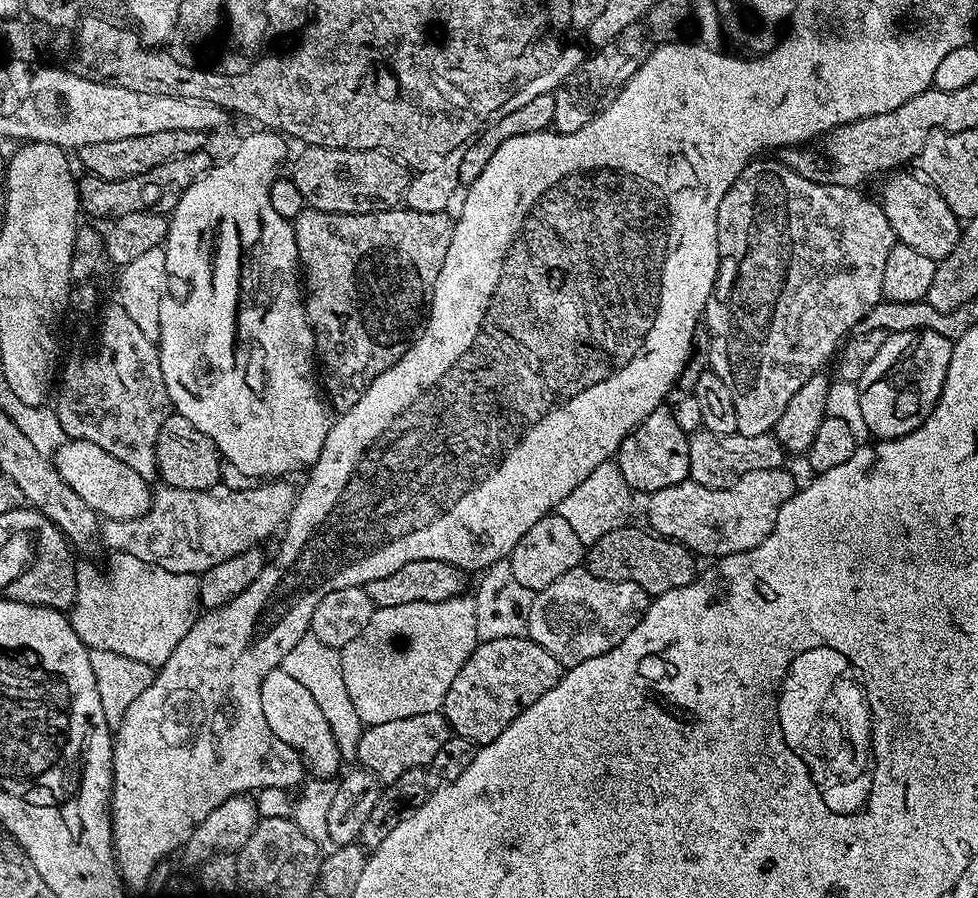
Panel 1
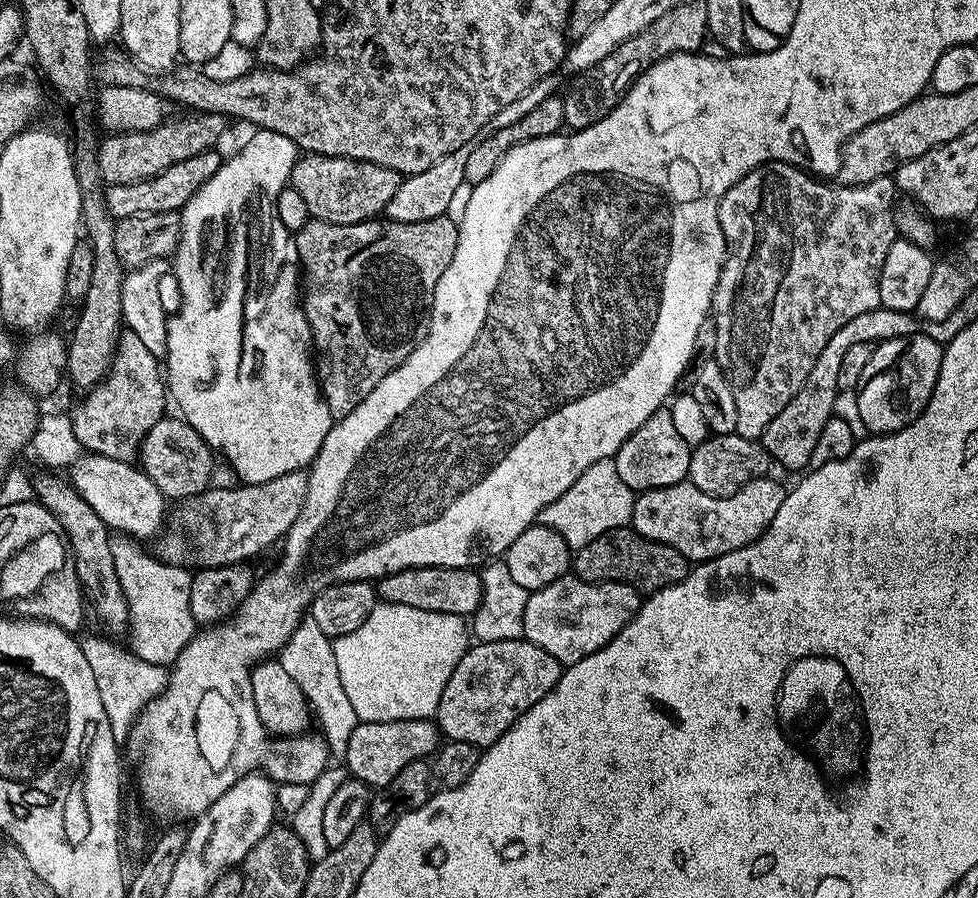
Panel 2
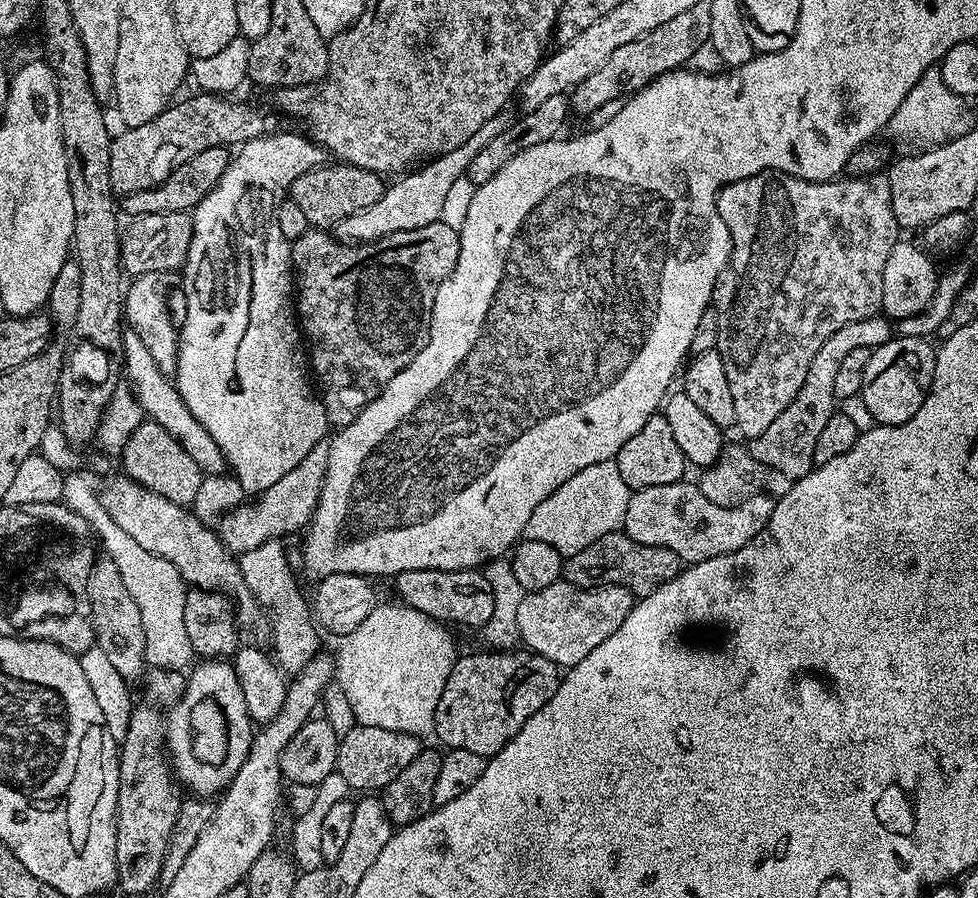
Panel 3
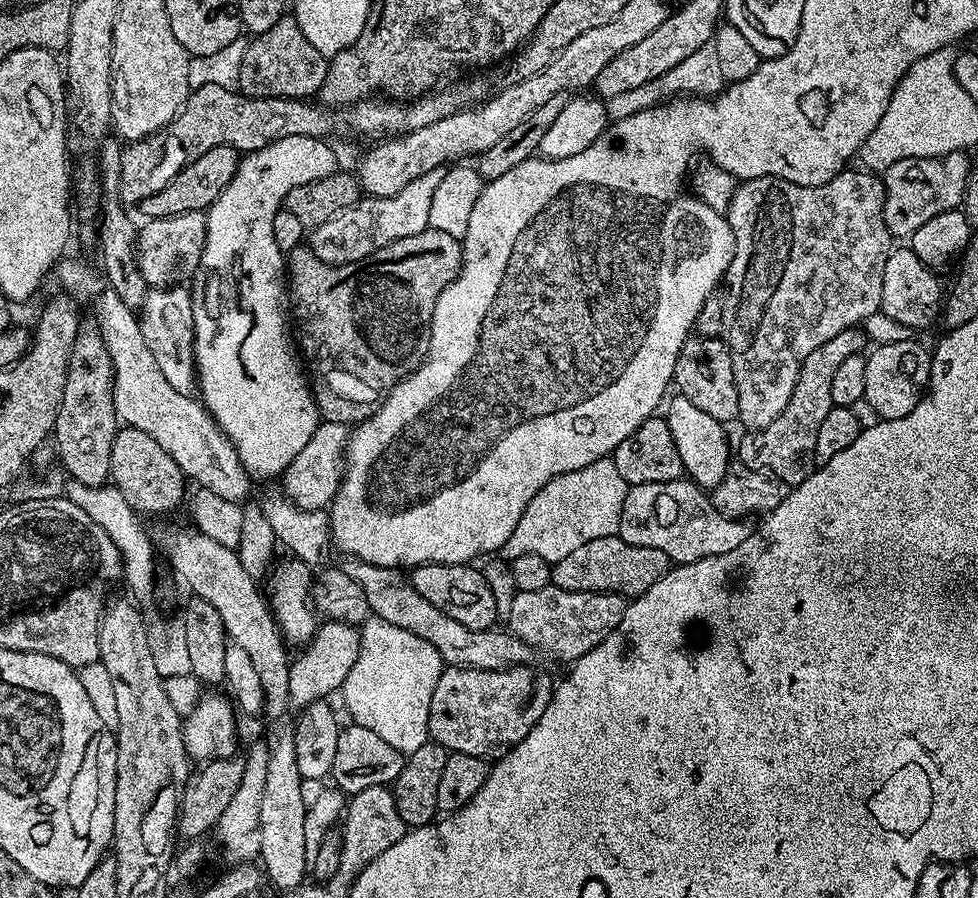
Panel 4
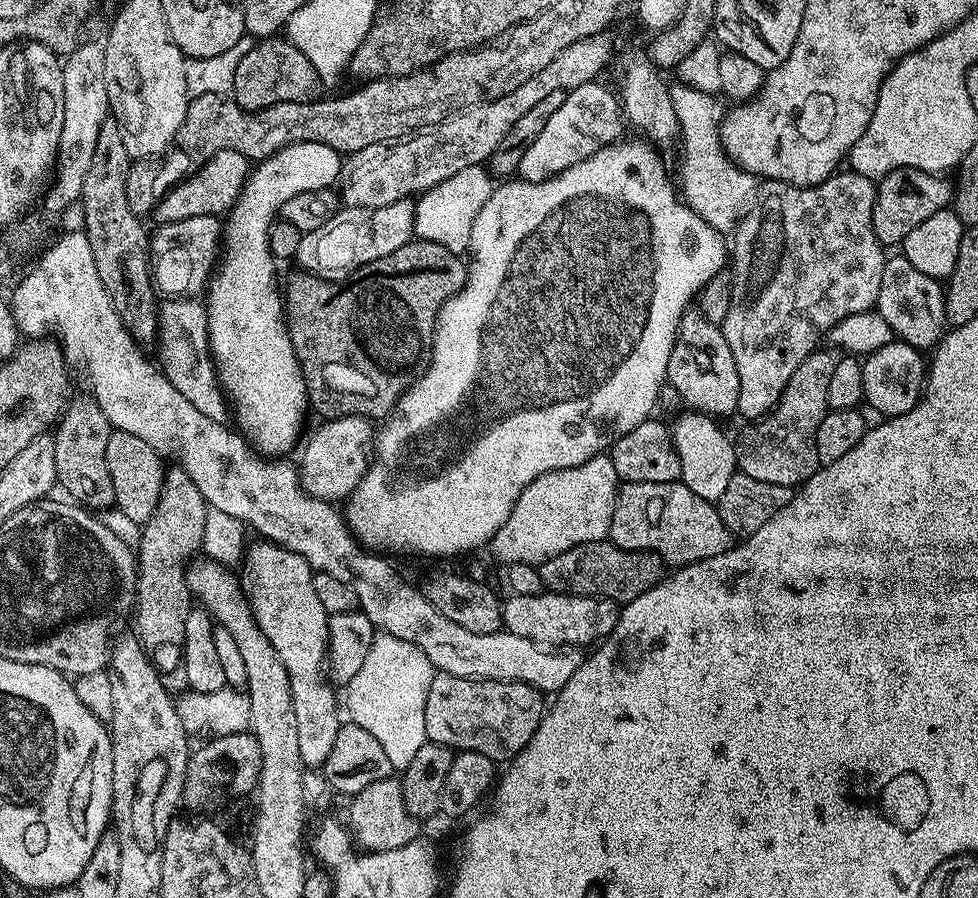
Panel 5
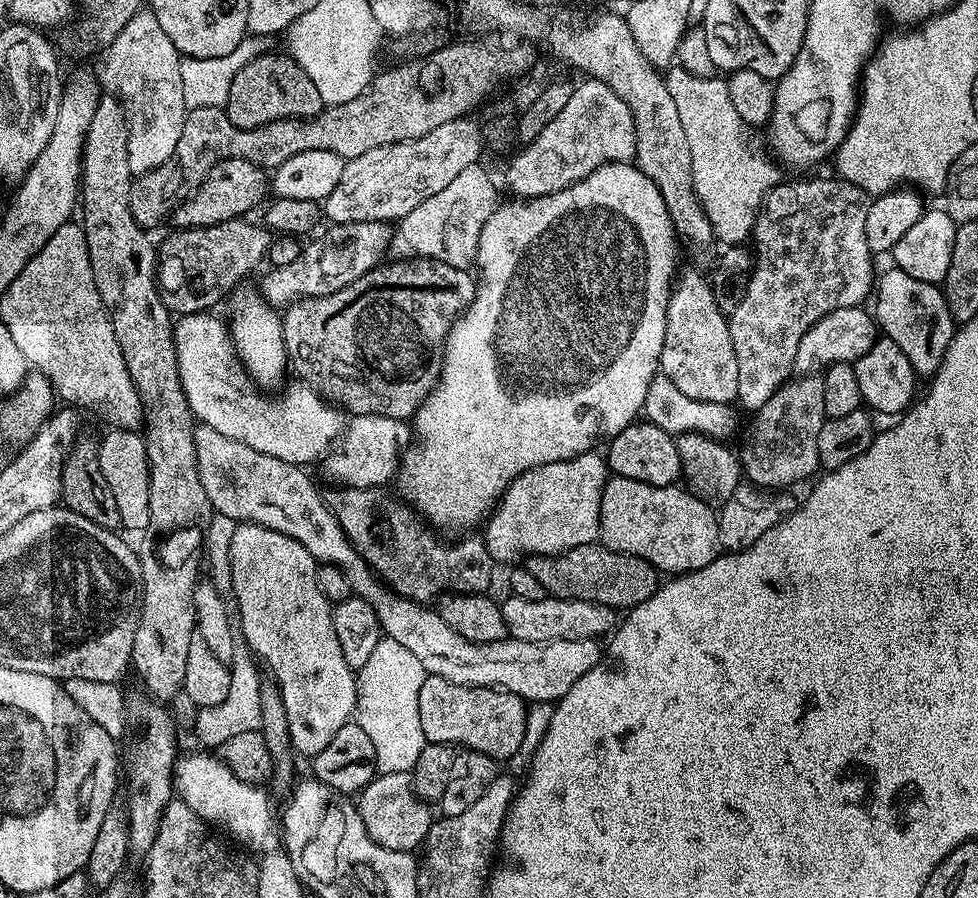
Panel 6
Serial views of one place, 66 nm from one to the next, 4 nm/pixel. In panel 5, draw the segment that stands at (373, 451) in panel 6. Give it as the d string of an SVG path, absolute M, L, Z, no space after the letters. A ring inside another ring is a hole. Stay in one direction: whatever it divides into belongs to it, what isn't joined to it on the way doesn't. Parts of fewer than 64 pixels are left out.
M343 416L337 420L325 419L323 423L304 448L304 465L301 463L298 468L300 483L314 498L344 502L360 485L368 469L374 424L367 416Z

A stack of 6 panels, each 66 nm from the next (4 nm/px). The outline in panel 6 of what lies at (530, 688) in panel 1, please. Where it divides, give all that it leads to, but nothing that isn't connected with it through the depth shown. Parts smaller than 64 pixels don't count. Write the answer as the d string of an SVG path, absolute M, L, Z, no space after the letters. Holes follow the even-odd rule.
M425 675L419 690L418 718L427 743L459 746L486 754L497 762L519 753L527 717L525 700L498 688L471 688L437 675Z

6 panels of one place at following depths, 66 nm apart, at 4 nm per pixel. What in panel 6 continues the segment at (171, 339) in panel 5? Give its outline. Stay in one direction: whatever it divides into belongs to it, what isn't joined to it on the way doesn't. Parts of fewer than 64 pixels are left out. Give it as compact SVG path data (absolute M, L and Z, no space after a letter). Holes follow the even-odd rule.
M188 310L183 313L184 316L181 320L177 319L175 321L172 330L172 341L176 347L176 362L178 364L178 378L182 382L182 390L186 394L186 402L190 406L193 417L199 423L210 426L210 430L218 430L218 434L226 434L226 438L234 438L238 442L246 442L246 446L254 446L254 450L258 450L262 454L270 454L274 458L282 458L282 462L290 462L291 464L298 464L301 466L309 466L315 462L323 461L324 457L327 455L328 449L340 439L345 427L346 427L346 416L343 411L337 405L327 401L315 388L311 388L309 384L305 384L303 380L296 378L293 379L293 384L289 383L281 396L272 396L276 394L262 394L261 389L258 387L255 380L248 375L248 371L244 368L244 363L240 361L240 355L236 352L236 346L232 342L232 337L230 335L230 328L227 323L224 324L219 320L218 317L212 316L211 311L208 310Z

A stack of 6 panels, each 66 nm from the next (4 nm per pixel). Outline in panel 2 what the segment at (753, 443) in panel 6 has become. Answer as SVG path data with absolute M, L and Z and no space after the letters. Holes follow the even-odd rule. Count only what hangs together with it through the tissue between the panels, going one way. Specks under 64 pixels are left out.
M878 307L874 310L866 310L866 314L858 314L845 322L843 326L822 346L822 354L818 354L818 362L806 374L806 382L802 382L802 390L786 402L782 414L766 426L761 434L759 443L769 452L773 461L784 468L804 468L810 465L810 454L814 454L814 446L826 427L826 422L836 411L836 393L841 391L838 386L838 366L842 366L842 358L850 350L850 346L858 346L858 342L866 342L877 345L885 340L902 338L913 335L917 331L918 320L913 313L890 310L886 307Z

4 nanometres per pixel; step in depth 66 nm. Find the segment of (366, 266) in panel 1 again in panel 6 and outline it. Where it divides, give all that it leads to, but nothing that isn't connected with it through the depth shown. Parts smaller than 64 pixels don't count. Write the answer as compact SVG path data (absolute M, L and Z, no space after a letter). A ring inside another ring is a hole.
M408 259L412 260L396 260L393 264L381 263L366 274L362 274L362 278L343 284L334 294L306 296L302 300L295 300L293 304L289 304L287 308L283 309L282 334L284 335L284 345L291 371L293 373L296 371L295 375L305 384L309 384L311 388L315 388L325 400L339 406L345 413L352 416L378 414L395 420L411 421L422 406L424 399L432 393L436 383L440 380L440 371L444 368L444 343L453 322L458 319L460 313L468 311L476 297L477 277L473 273L471 276L471 271L468 268L446 266L446 262L438 262L437 260Z

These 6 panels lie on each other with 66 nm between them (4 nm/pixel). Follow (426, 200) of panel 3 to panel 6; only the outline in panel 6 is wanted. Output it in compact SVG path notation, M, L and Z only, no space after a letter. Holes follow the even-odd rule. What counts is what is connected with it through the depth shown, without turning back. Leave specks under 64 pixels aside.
M368 221L354 222L343 227L344 238L342 248L326 245L318 256L318 248L314 244L306 244L293 262L287 266L278 266L268 270L264 281L258 284L263 299L271 307L283 310L295 300L302 300L306 296L325 296L334 294L343 284L362 278L372 268L377 267L393 236L393 227L386 222ZM392 229L392 230L391 230ZM264 291L264 292L263 292Z

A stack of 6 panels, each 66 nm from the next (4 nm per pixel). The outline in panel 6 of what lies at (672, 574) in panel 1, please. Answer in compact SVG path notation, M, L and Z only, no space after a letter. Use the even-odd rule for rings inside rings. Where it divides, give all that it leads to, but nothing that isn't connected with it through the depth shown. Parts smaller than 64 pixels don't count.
M599 542L578 546L559 556L529 555L526 567L549 596L557 596L559 600L585 600L613 610L627 610L646 602L662 583L661 573L650 562L615 552Z

